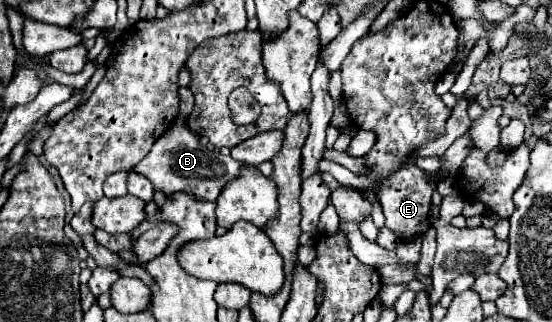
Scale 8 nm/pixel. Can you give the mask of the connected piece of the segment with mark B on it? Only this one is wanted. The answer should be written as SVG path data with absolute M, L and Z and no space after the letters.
M175 123L171 125L153 145L153 149L135 165L135 171L145 175L155 189L161 189L165 195L175 191L191 193L205 201L215 201L223 191L223 185L239 177L239 169L245 163L235 161L229 155L223 155L215 147L205 147L199 143L199 137L189 131L187 125Z

